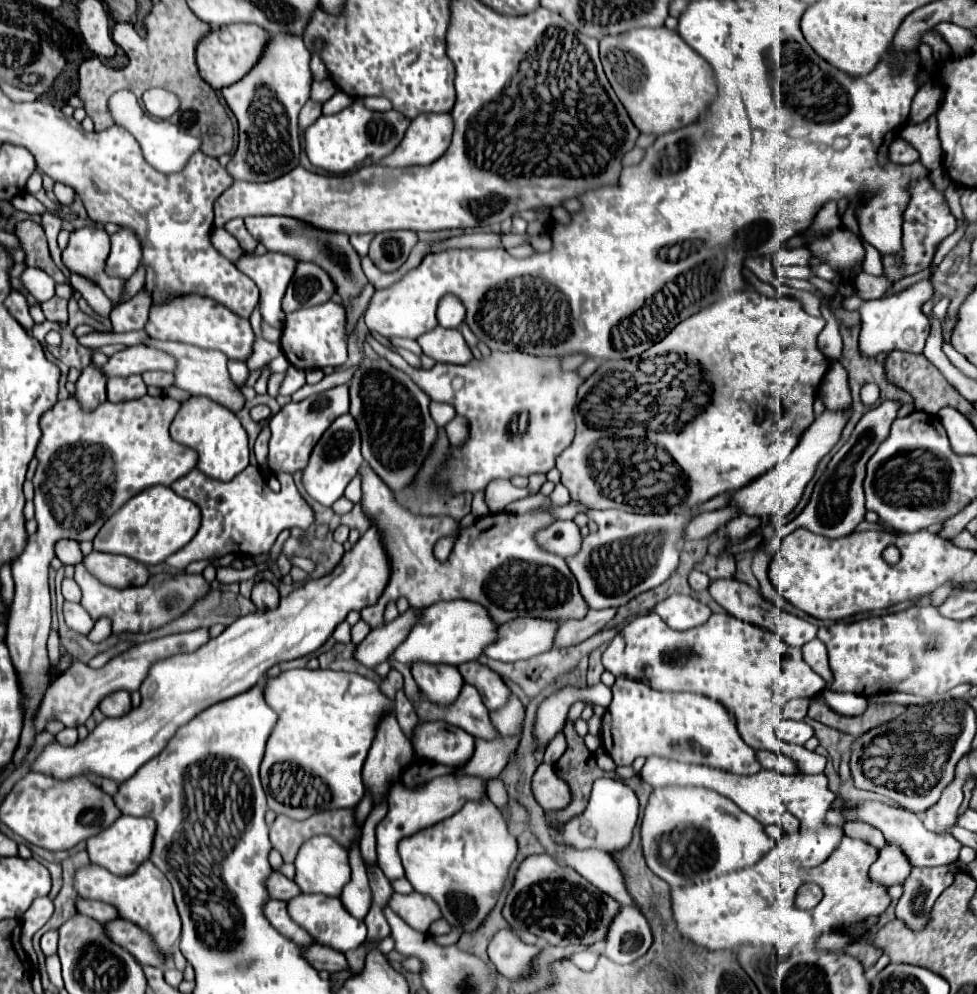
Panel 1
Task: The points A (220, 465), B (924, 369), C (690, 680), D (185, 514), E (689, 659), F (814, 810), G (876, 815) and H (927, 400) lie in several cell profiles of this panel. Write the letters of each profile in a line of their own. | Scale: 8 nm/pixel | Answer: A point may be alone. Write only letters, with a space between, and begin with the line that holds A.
A
B H
C E
D
F
G

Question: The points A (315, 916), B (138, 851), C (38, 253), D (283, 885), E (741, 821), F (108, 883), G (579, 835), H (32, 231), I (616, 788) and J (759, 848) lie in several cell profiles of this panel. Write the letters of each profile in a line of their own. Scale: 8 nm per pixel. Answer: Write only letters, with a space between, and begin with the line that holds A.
A
B
C H
D
E J
F
G I

